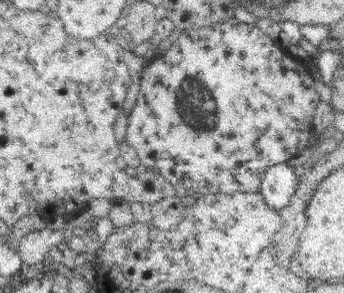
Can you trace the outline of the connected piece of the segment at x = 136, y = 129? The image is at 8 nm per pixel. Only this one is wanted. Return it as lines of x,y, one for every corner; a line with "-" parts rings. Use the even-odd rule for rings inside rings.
209,26
188,27
165,55
151,58
143,68
137,104
128,115
126,139
136,151
142,165
171,182
178,195
232,194
260,190
262,176
268,167
285,163
303,151
312,134
312,119
322,101
315,92
313,68
292,59
275,43
209,43
-
193,77
207,85
217,103
217,121
213,129
195,131
185,125
177,109
177,87
183,79
-
205,149
251,151
251,153
203,153

